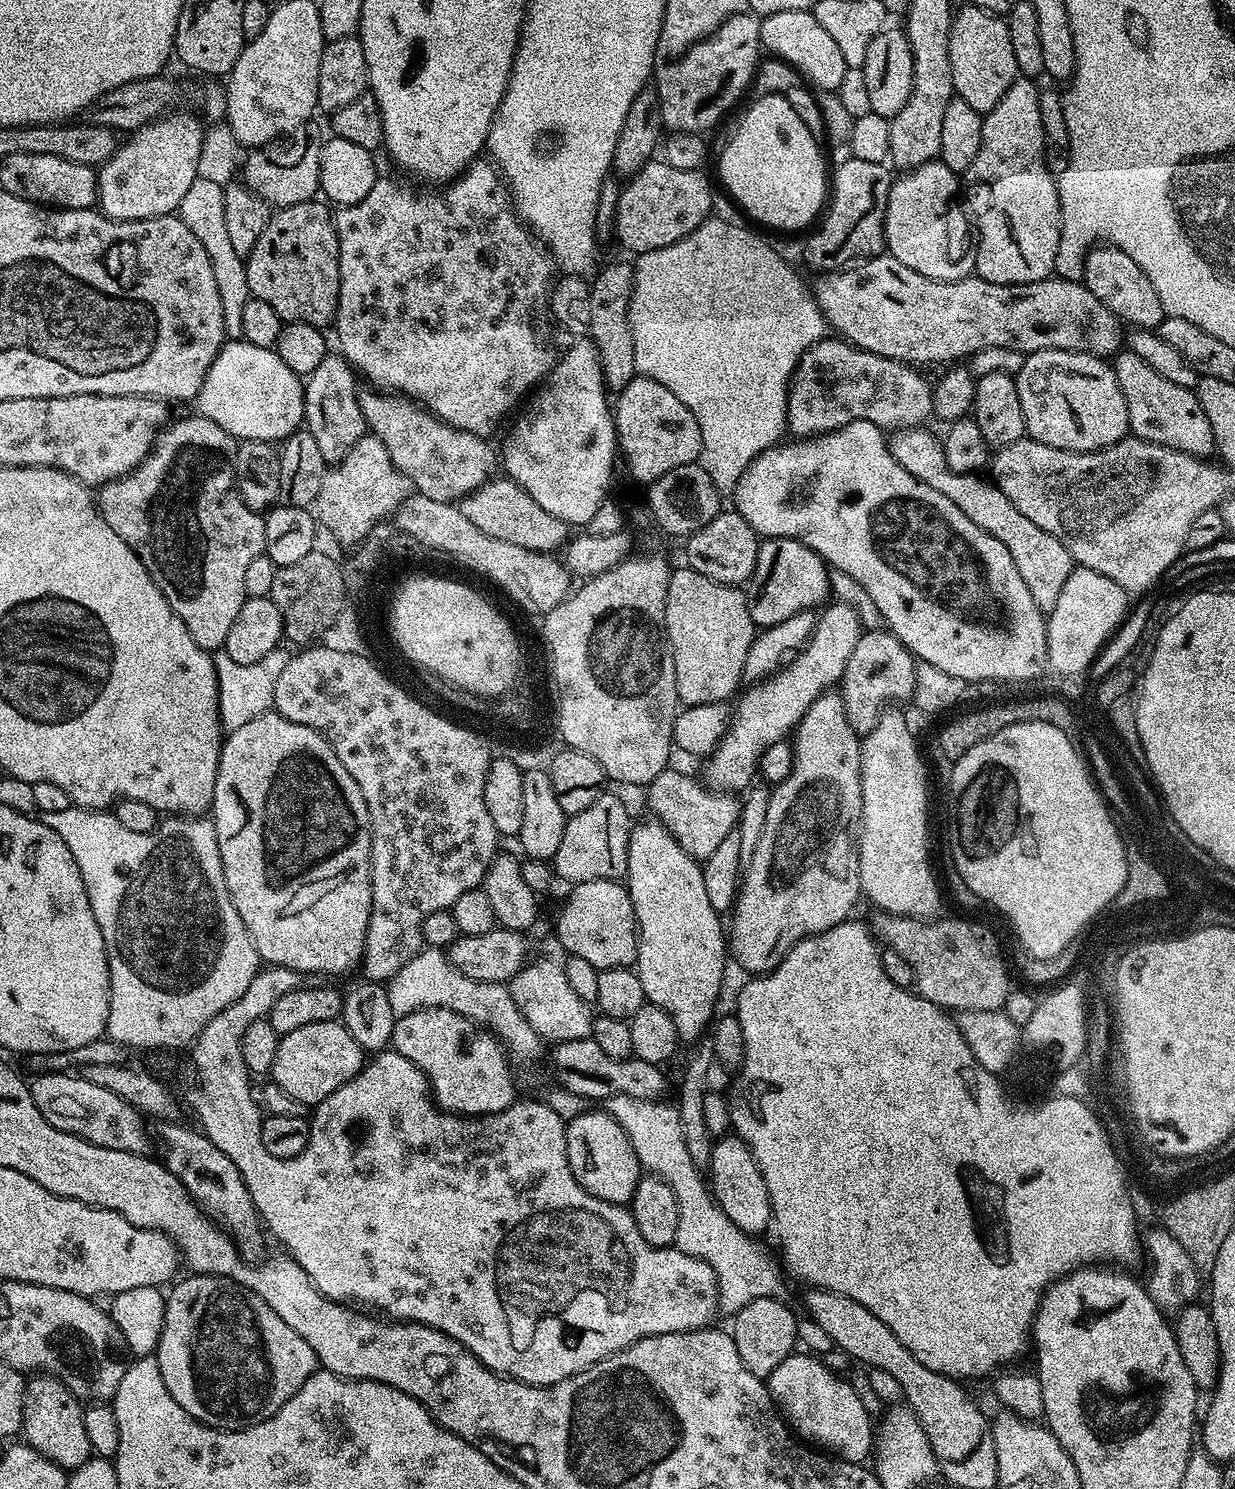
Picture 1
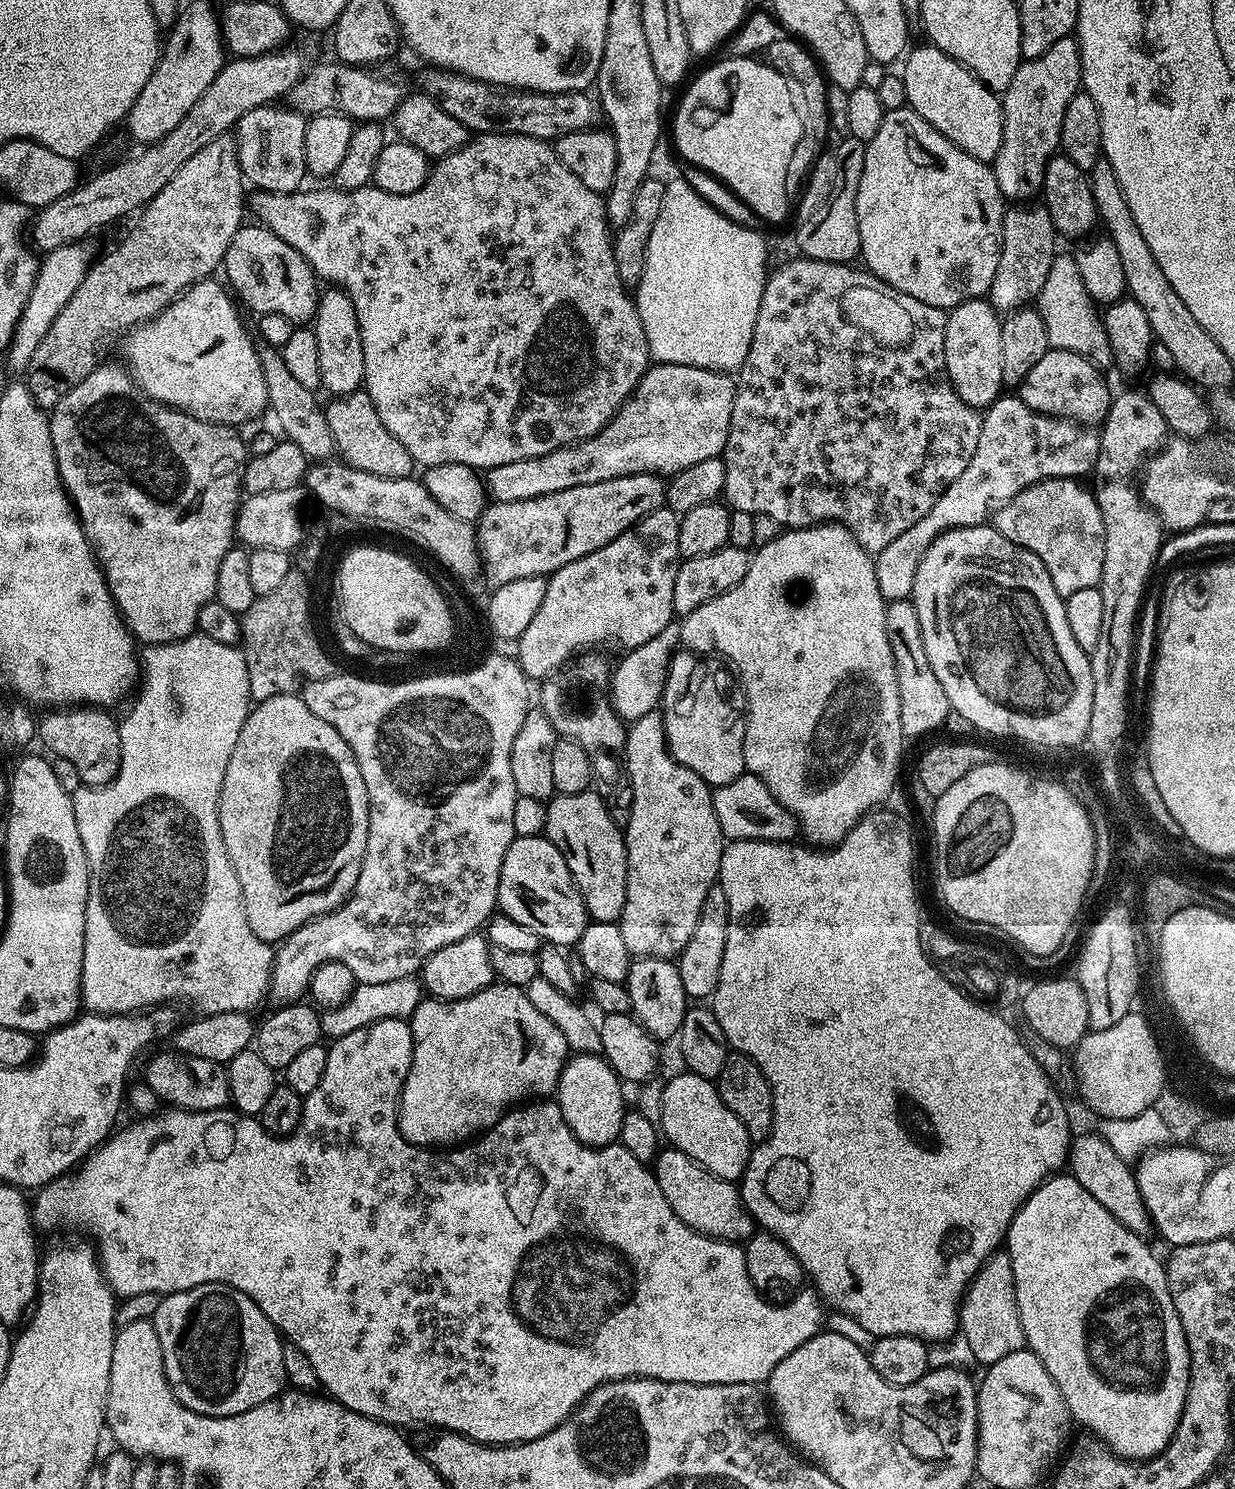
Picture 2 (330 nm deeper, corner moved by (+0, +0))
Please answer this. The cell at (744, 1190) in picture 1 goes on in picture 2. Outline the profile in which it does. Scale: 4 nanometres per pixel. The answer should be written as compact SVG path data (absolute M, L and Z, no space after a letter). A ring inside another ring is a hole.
M680 1070L662 1087L658 1128L671 1147L723 1180L739 1181L752 1157L754 1141L746 1134L746 1126L738 1122L738 1114L722 1102L715 1083L687 1070Z

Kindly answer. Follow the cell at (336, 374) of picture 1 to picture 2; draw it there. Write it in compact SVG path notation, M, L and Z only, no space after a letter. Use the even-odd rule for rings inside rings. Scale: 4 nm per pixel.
M335 286L324 291L319 293L314 317L314 331L318 338L318 370L320 388L328 391L329 397L335 398L357 391L363 385L362 334L358 330L358 318L348 293Z

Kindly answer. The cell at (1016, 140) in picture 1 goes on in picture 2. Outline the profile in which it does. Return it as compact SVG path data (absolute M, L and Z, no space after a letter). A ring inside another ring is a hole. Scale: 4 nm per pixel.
M1075 35L1058 38L1046 54L1033 60L1021 59L1014 79L1002 94L1004 130L1002 146L990 167L1000 192L1008 202L1028 202L1044 186L1048 159L1057 155L1062 134L1062 117L1070 98L1081 91L1080 46Z

